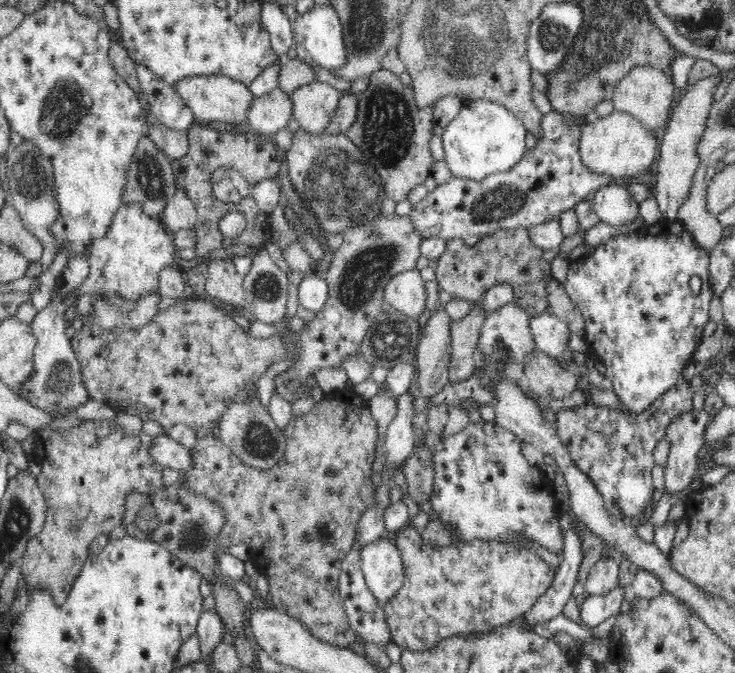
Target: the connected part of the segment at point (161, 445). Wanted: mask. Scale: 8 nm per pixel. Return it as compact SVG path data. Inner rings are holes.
M161 435L156 438L154 444L148 447L148 451L152 453L152 459L156 463L177 471L188 470L194 464L192 455L190 455L190 449L182 446L182 444L179 444L167 435Z

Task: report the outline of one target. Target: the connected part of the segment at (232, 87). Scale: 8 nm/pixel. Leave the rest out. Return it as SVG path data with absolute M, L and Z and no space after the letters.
M224 75L188 76L174 84L177 93L190 106L198 124L206 124L212 120L240 124L246 122L248 110L251 108L254 93L244 81L234 80Z

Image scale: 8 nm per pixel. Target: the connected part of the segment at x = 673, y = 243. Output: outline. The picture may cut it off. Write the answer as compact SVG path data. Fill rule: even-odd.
M659 218L653 228L642 227L638 232L621 233L613 236L608 241L602 240L598 245L592 247L590 252L576 261L571 261L568 268L566 280L563 282L568 296L574 305L581 310L585 318L584 340L588 348L600 358L606 370L606 377L610 379L614 386L614 392L624 405L624 412L638 415L646 411L657 399L660 399L670 388L673 388L683 378L683 370L690 360L693 360L693 353L702 342L704 336L704 325L709 321L708 308L712 300L713 290L709 279L709 253L700 248L693 236L687 231L685 226L677 219ZM692 276L700 276L702 285L698 295L690 289Z

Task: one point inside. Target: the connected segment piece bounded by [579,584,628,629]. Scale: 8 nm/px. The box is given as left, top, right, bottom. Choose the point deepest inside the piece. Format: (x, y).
(595, 609)

